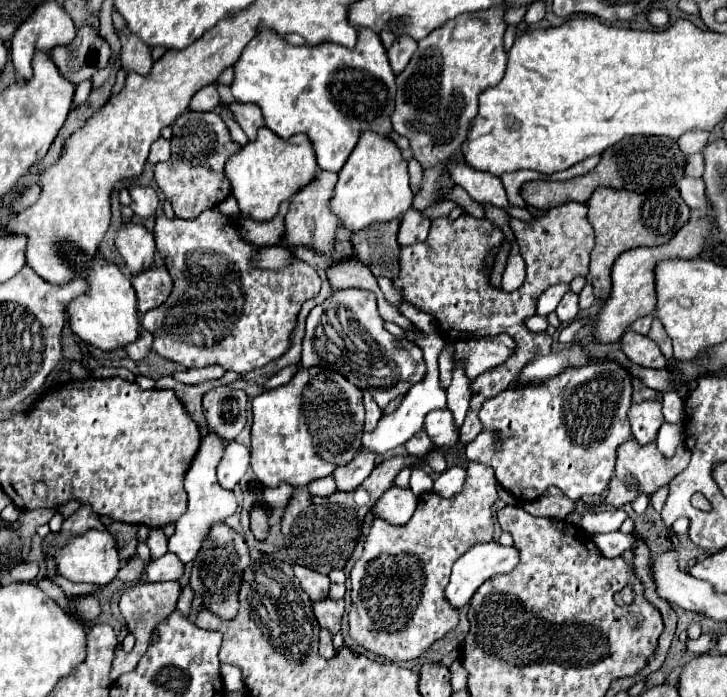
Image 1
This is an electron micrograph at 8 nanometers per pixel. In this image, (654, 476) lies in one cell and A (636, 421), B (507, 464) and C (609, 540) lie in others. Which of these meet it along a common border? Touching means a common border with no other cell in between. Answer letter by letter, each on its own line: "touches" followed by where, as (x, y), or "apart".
A: touches (639, 443)
B: touches (615, 460)
C: apart

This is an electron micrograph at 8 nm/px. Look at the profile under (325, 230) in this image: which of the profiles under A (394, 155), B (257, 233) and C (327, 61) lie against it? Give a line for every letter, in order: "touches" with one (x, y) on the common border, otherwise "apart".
A: touches (331, 199)
B: touches (284, 227)
C: touches (328, 171)

